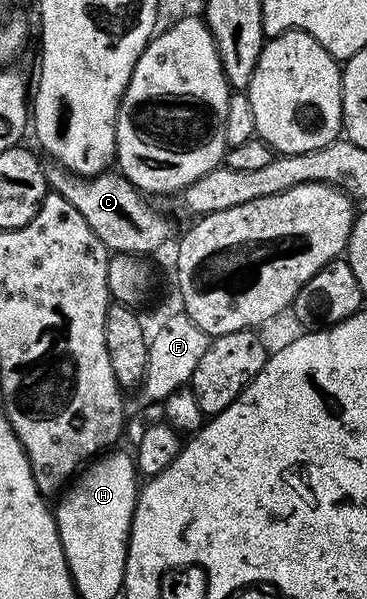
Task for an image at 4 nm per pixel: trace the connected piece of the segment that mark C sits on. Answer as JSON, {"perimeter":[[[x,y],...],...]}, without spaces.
{"perimeter":[[[52,166],[47,169],[46,175],[49,189],[66,198],[66,202],[70,202],[70,206],[74,206],[74,210],[86,218],[86,226],[98,234],[109,253],[149,254],[158,251],[172,236],[171,222],[162,213],[144,204],[140,189],[119,171],[109,170],[101,172],[99,176],[85,178],[65,168]]]}

